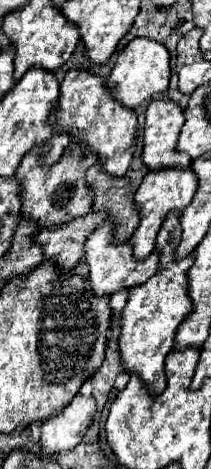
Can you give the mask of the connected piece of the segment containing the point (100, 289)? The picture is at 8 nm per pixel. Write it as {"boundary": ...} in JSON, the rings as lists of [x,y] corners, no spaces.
{"boundary":[[[108,221],[102,223],[92,235],[90,239],[86,241],[84,245],[84,261],[90,269],[88,273],[88,281],[90,281],[90,287],[92,287],[92,293],[96,297],[104,297],[104,295],[112,295],[120,289],[126,289],[126,287],[136,287],[136,285],[142,285],[146,283],[154,273],[156,273],[156,253],[150,255],[144,263],[140,263],[140,259],[132,259],[132,247],[128,247],[128,243],[122,243],[122,245],[114,245],[114,243],[108,243]]]}

